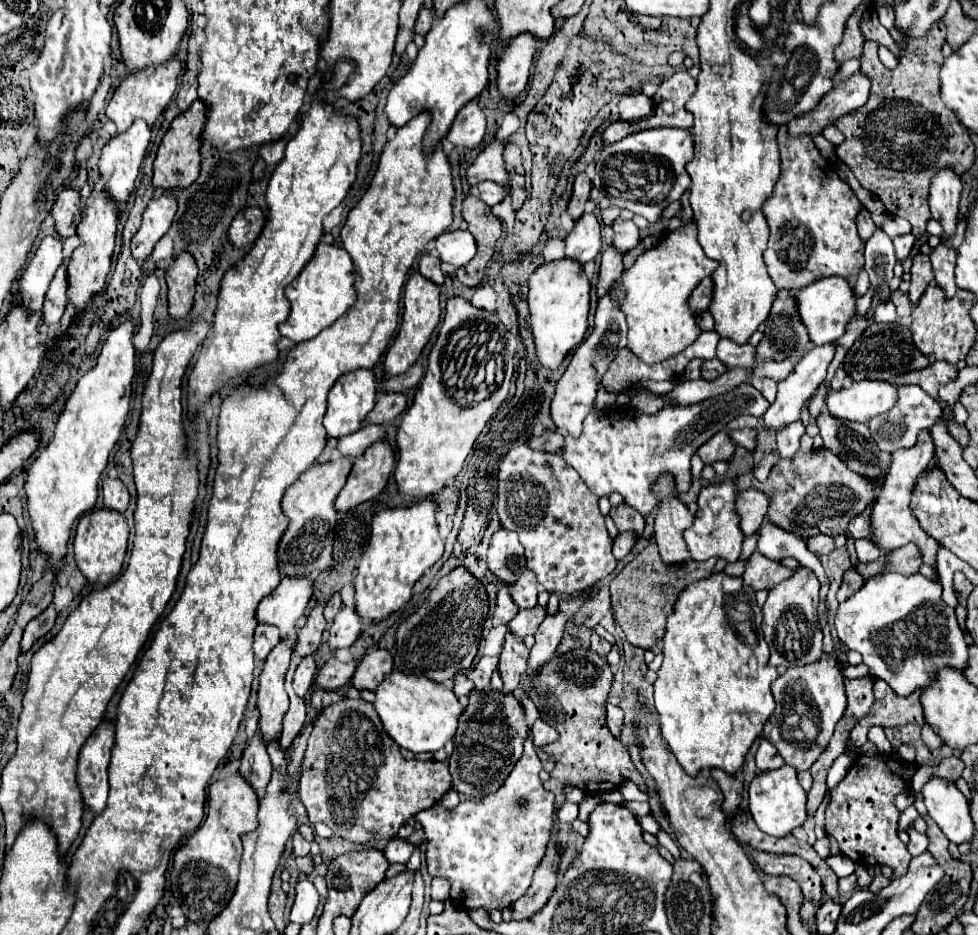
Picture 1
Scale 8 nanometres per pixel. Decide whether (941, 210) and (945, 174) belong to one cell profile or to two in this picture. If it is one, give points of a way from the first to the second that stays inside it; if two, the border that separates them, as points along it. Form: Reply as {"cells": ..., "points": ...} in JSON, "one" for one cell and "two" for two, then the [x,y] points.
{"cells":"one","points":[[938,196]]}

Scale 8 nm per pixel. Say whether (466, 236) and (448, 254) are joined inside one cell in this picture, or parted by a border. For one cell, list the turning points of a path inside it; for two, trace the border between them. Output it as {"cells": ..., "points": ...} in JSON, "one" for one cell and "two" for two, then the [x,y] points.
{"cells":"one","points":[[457,246]]}

